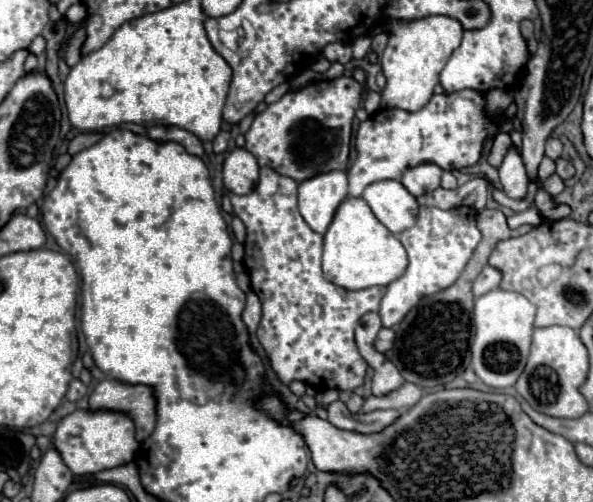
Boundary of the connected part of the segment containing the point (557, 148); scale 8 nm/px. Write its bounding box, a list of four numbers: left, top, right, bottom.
[545,138,563,160]

